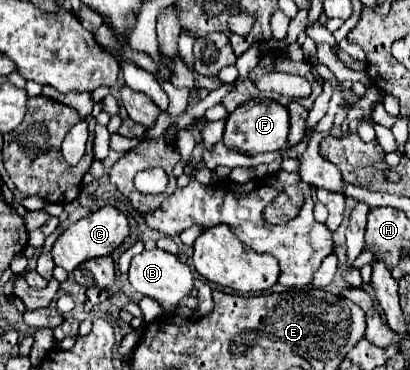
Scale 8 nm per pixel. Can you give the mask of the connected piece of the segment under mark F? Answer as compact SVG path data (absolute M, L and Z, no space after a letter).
M257 99L257 101L247 101L247 103L239 105L227 117L223 141L233 151L239 151L245 155L257 155L257 153L281 149L287 143L287 133L289 133L289 111L287 111L287 107L283 107L275 101Z

